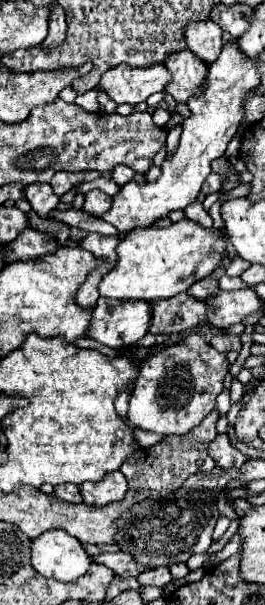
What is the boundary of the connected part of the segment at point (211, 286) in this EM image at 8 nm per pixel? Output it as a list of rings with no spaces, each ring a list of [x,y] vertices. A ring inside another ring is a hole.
[[[206,276],[206,280],[194,282],[186,292],[188,292],[190,296],[194,296],[196,300],[206,300],[206,298],[210,298],[214,292],[218,292],[218,282],[216,282],[216,278]]]

